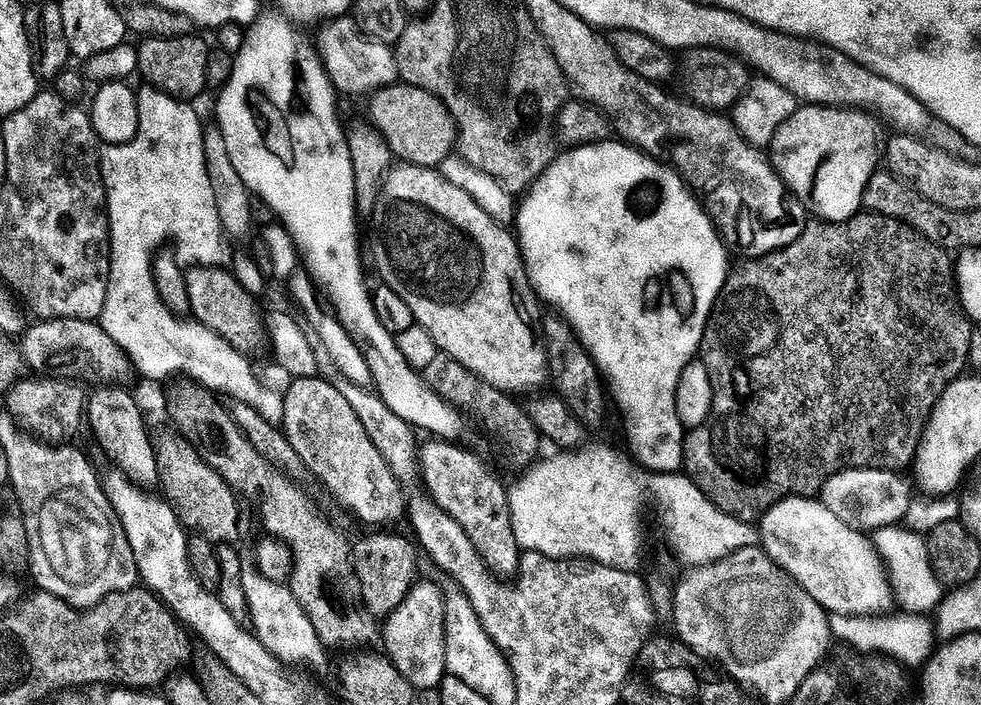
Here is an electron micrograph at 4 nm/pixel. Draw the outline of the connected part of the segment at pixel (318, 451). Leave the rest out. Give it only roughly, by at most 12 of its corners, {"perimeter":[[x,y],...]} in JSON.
{"perimeter":[[339,387],[285,391],[285,438],[357,521],[402,488]]}

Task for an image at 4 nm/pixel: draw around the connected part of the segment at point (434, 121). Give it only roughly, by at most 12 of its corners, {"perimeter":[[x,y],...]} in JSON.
{"perimeter":[[397,82],[375,93],[370,124],[397,161],[439,169],[457,151],[434,94]]}

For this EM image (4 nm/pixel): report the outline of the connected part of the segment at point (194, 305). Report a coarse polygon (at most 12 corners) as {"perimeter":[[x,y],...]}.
{"perimeter":[[231,271],[185,273],[193,319],[254,360],[266,322]]}

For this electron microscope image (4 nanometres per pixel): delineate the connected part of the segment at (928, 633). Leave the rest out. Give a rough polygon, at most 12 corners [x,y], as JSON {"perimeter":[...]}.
{"perimeter":[[927,615],[830,618],[833,637],[907,669],[936,649]]}

